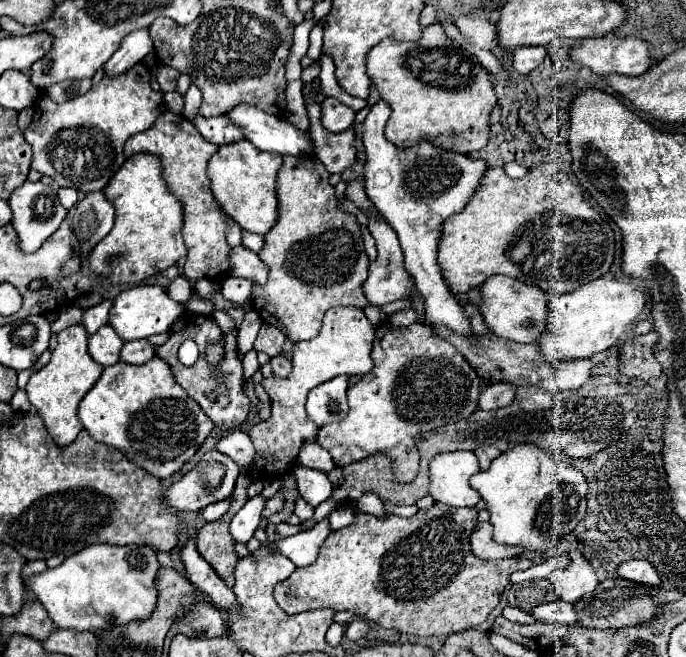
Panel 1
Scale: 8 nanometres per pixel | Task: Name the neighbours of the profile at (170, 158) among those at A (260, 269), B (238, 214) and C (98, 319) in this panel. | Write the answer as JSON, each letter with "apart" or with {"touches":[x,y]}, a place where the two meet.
{"A":{"touches":[228,261]},"B":{"touches":[210,184]},"C":"apart"}

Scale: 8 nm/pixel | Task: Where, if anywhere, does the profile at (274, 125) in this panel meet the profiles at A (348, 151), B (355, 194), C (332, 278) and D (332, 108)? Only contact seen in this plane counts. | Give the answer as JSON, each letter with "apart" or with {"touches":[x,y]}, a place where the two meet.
{"A":{"touches":[312,141]},"B":"apart","C":{"touches":[299,155]},"D":"apart"}

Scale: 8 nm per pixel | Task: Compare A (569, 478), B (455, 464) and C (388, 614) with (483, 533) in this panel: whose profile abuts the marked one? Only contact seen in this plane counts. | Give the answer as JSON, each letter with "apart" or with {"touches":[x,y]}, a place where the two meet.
{"A":{"touches":[503,544]},"B":"apart","C":{"touches":[478,556]}}

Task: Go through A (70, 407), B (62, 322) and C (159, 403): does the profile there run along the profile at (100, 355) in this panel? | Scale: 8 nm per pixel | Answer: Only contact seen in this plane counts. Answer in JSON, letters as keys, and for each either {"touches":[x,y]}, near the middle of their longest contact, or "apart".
{"A":{"touches":[89,353]},"B":"apart","C":{"touches":[111,364]}}

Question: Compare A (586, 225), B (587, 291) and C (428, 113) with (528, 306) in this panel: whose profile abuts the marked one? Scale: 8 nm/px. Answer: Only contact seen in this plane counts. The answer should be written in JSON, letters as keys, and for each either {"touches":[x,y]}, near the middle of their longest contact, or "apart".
{"A":{"touches":[514,278]},"B":{"touches":[546,320]},"C":"apart"}

